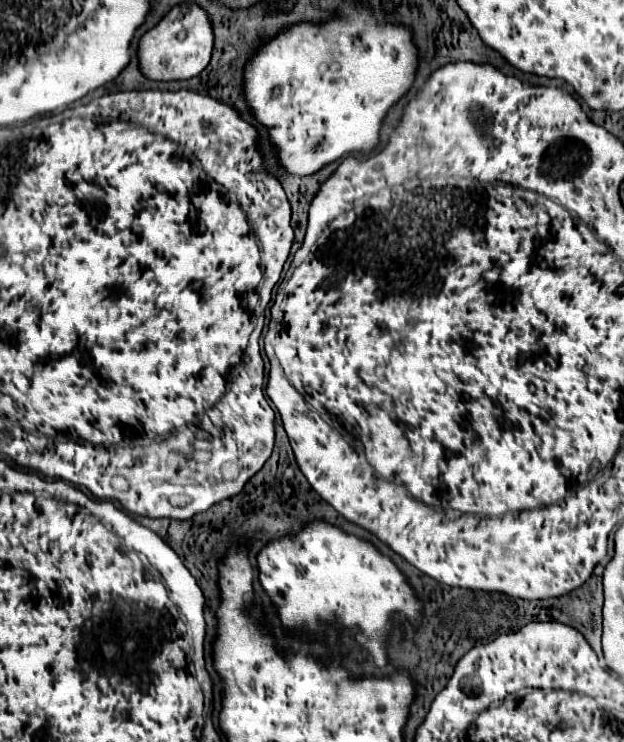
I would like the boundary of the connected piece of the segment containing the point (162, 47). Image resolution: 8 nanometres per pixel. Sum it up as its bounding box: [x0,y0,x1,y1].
[138,3,214,81]

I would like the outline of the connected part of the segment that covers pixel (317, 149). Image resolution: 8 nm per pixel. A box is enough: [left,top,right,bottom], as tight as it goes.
[246,1,418,175]

